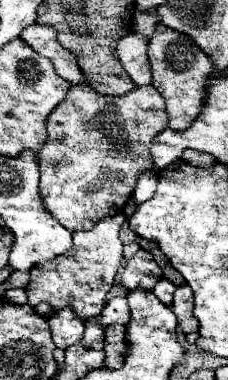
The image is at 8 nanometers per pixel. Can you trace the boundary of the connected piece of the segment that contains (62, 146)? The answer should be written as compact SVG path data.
M88 84L72 86L66 98L48 116L48 140L40 150L40 196L44 208L54 220L72 232L88 230L98 218L122 212L136 188L136 180L144 172L152 170L154 160L150 154L150 144L164 128L164 98L154 86L136 86L122 96L102 96Z

